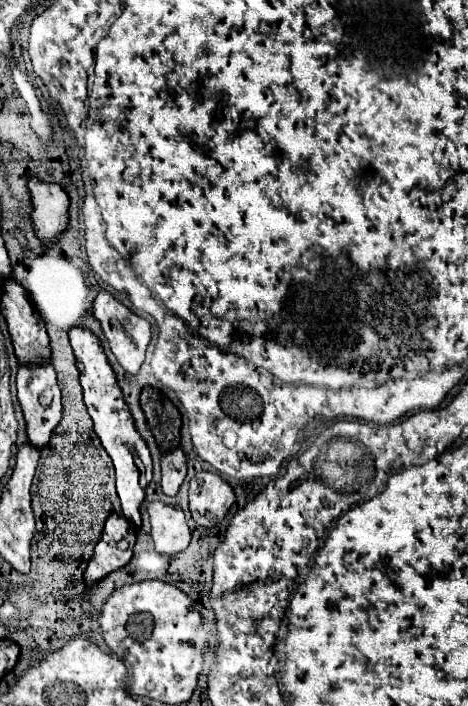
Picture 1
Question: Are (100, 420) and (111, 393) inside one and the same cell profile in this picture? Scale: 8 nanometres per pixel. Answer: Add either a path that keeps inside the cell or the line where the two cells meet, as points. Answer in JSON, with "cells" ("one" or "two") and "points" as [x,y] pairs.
{"cells":"one","points":[[103,407]]}

